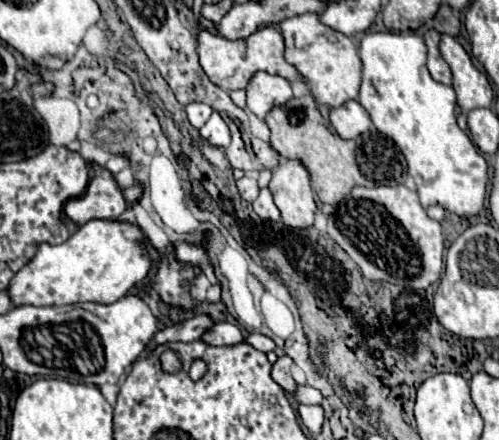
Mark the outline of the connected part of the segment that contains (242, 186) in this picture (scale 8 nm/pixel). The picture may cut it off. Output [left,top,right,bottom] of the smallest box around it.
[237,177,259,203]

